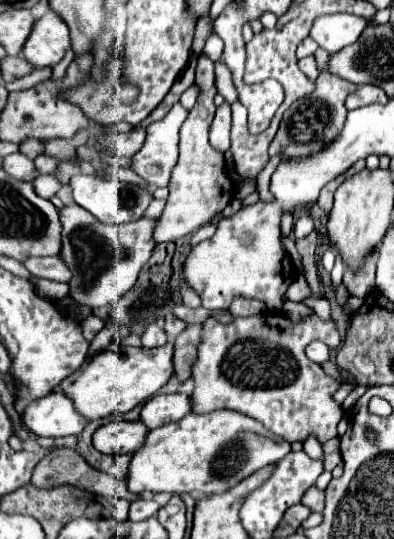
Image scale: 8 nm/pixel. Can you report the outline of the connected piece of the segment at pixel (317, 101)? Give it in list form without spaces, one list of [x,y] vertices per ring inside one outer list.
[[[317,49],[315,59],[319,63],[321,73],[317,77],[315,91],[309,93],[307,97],[293,101],[291,107],[283,113],[279,131],[277,131],[277,135],[269,147],[271,157],[277,157],[277,153],[279,153],[281,159],[303,159],[303,157],[309,157],[313,153],[323,151],[327,145],[331,145],[339,137],[343,123],[347,119],[345,99],[351,93],[355,93],[357,85],[351,85],[349,81],[343,81],[341,77],[335,77],[335,75],[323,71],[323,63],[327,63],[327,57],[329,57],[329,53],[325,53],[323,49]]]

